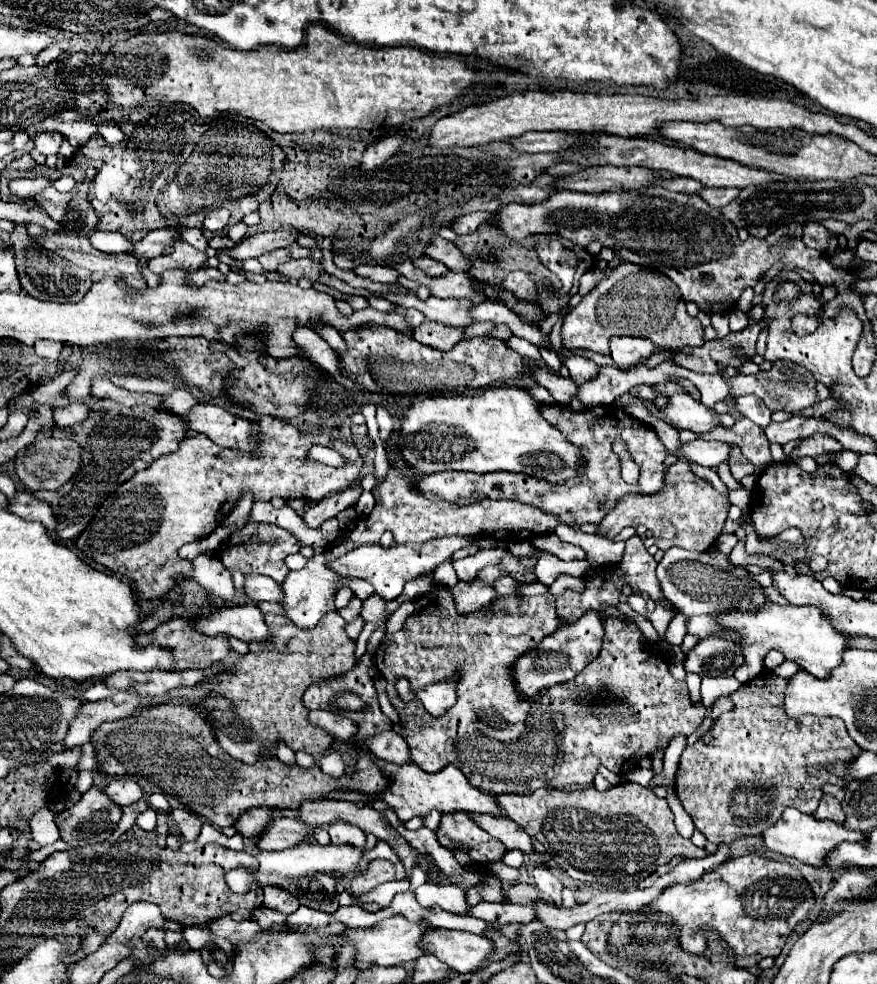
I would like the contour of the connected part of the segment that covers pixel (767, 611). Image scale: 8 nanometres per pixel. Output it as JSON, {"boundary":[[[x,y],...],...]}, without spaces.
{"boundary":[[[767,604],[755,614],[721,614],[715,618],[721,626],[733,628],[741,636],[745,636],[743,656],[745,662],[741,668],[737,668],[735,678],[741,684],[751,682],[755,676],[759,676],[765,654],[773,648],[779,650],[787,660],[797,662],[803,670],[813,674],[815,678],[827,678],[839,662],[843,662],[843,652],[851,646],[851,638],[847,634],[841,634],[835,630],[833,620],[825,616],[815,606],[779,606],[779,604]]]}

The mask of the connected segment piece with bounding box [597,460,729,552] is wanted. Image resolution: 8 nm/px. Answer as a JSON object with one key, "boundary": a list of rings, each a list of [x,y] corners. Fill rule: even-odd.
{"boundary":[[[677,460],[673,466],[667,470],[667,488],[659,494],[653,496],[641,496],[641,494],[629,494],[619,504],[601,520],[597,536],[613,540],[623,528],[627,526],[645,526],[653,532],[653,538],[657,546],[667,552],[673,546],[681,546],[687,550],[709,550],[715,540],[719,538],[725,518],[727,518],[727,508],[729,508],[729,498],[721,496],[713,486],[697,478],[685,460]]]}

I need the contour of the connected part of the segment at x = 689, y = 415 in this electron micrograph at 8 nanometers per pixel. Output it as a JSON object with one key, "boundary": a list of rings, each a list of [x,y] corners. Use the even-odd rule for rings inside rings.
{"boundary":[[[673,394],[663,412],[675,428],[689,428],[697,434],[703,434],[719,426],[721,414],[731,414],[731,404],[721,400],[711,410],[687,394]]]}

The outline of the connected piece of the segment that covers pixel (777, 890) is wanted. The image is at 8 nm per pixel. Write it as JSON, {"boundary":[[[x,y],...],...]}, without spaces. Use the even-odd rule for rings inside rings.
{"boundary":[[[749,854],[749,856],[727,860],[727,864],[719,864],[719,868],[703,876],[703,880],[693,880],[691,884],[675,884],[671,888],[665,888],[665,892],[661,892],[645,908],[645,912],[653,914],[655,918],[677,922],[679,942],[685,952],[703,954],[707,950],[705,930],[713,930],[719,936],[719,940],[723,940],[733,952],[735,966],[751,968],[751,966],[757,966],[757,962],[765,956],[777,958],[791,930],[797,926],[797,922],[807,918],[811,908],[813,908],[813,894],[805,878],[795,868],[791,868],[787,862],[775,862],[759,854]],[[749,896],[755,896],[755,902],[749,902]]]}

